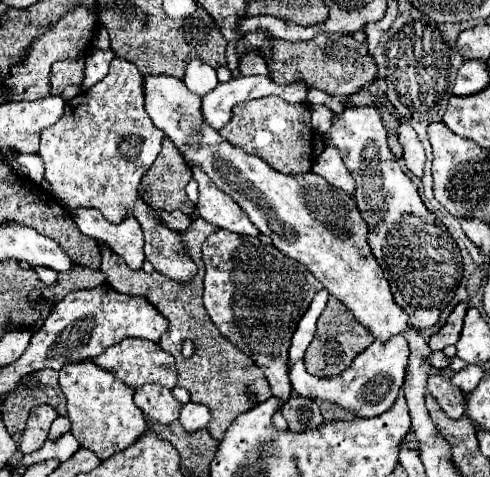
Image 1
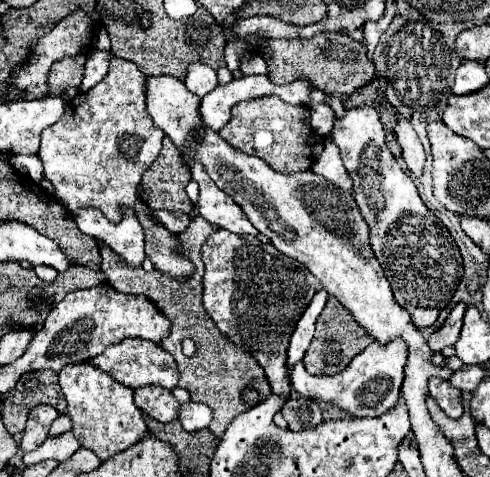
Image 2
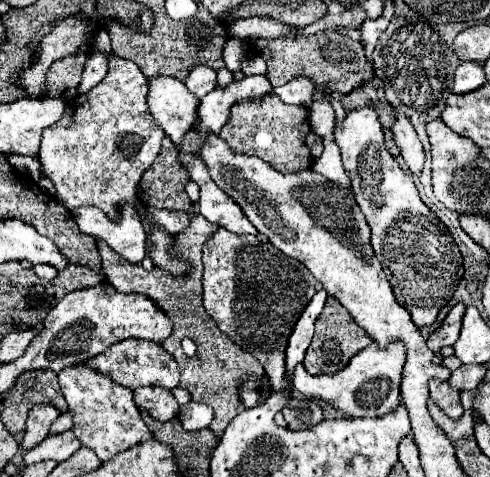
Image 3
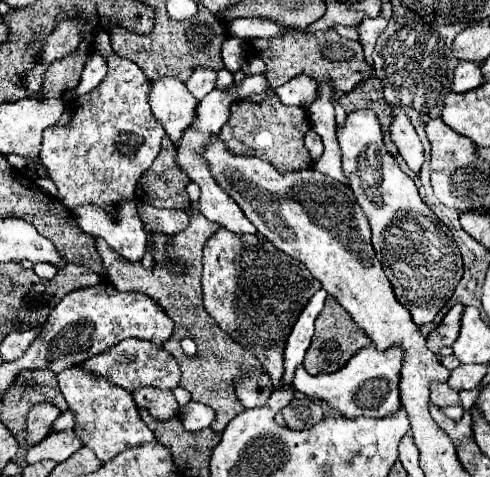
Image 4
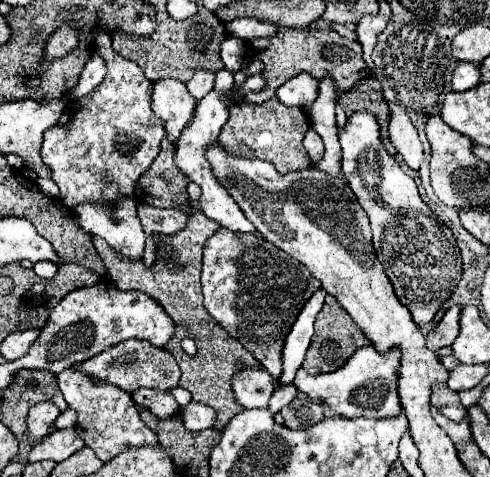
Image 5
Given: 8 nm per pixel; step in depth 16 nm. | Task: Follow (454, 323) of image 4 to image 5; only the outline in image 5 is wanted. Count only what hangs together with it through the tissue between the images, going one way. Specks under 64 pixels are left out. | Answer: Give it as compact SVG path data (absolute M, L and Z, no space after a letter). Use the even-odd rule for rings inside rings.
M452 306L450 310L446 310L442 320L436 324L436 328L430 330L426 336L428 350L438 352L442 346L450 346L456 340L458 328L460 328L458 316L460 316L460 306Z

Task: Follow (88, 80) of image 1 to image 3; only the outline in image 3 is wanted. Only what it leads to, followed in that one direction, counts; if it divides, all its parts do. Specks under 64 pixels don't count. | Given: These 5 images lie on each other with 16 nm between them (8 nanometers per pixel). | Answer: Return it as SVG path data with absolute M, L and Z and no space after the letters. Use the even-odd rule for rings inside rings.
M92 52L86 66L84 66L82 82L76 88L76 96L82 96L84 92L90 92L96 84L100 84L104 80L104 76L106 76L106 70L108 70L106 56L100 54L100 52Z

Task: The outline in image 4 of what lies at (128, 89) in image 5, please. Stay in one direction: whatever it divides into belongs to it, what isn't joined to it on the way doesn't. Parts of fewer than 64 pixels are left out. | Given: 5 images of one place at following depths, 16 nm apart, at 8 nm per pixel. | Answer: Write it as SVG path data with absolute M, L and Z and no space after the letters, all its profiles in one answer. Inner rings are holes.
M108 32L96 36L96 50L104 58L106 52L112 54L106 78L90 94L74 98L72 106L66 106L66 122L44 132L40 158L58 186L58 200L66 208L98 204L112 212L116 202L134 198L136 182L154 162L166 132L152 116L148 104L150 80L144 72L134 62L118 58L112 52Z

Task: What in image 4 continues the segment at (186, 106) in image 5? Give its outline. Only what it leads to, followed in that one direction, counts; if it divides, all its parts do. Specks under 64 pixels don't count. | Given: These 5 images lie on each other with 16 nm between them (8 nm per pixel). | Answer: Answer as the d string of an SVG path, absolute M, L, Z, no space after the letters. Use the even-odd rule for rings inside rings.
M158 78L152 82L150 104L154 116L162 122L172 142L178 142L182 130L192 122L198 100L190 96L184 82L176 78Z

